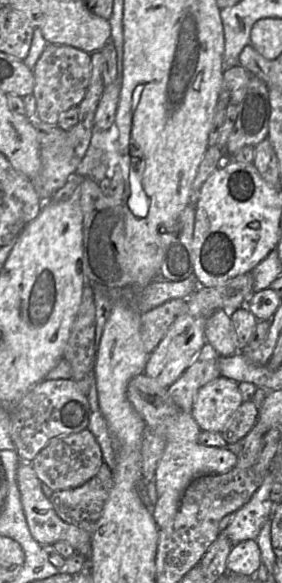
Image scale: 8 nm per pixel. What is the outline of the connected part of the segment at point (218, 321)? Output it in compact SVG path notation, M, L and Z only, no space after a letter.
M221 309L206 321L205 337L207 343L211 344L220 356L232 356L239 352L231 313Z

